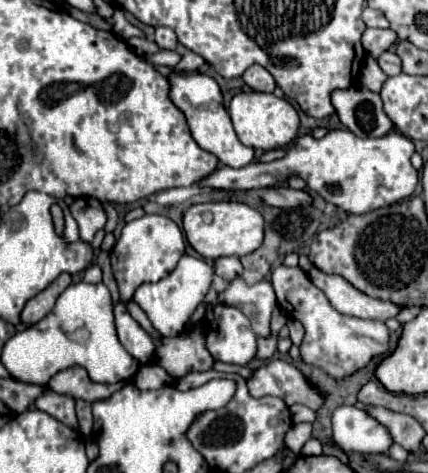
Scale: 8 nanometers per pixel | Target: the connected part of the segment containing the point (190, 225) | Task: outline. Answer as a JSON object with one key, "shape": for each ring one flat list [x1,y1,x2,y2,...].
{"shape":[[236,201,192,205,184,213,182,227,192,249,200,253,204,259,218,259,224,255,234,255,234,257,248,255,262,245,262,237,264,237,262,215,256,209,244,203,236,203]]}

